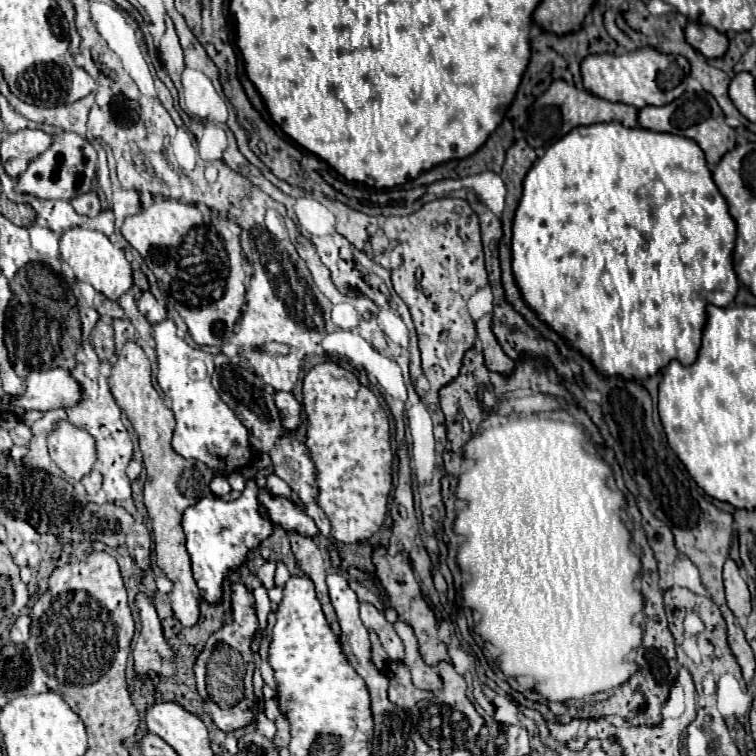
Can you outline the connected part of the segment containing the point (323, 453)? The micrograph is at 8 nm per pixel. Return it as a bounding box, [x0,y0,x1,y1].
[303,362,393,542]

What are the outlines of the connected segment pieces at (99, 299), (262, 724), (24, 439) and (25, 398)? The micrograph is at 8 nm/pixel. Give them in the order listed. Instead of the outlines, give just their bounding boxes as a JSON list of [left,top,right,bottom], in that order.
[[95,294,125,318],[255,711,276,739],[10,422,32,446],[3,368,79,412]]

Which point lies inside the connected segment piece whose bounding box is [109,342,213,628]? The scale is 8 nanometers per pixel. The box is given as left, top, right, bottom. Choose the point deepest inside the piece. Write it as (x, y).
(173, 484)

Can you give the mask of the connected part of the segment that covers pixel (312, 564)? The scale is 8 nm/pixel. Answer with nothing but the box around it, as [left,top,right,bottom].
[289,534,341,636]

